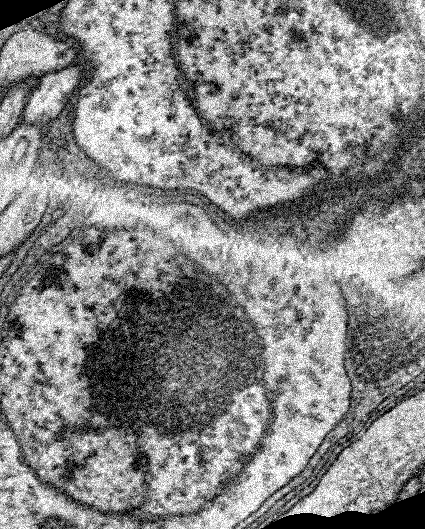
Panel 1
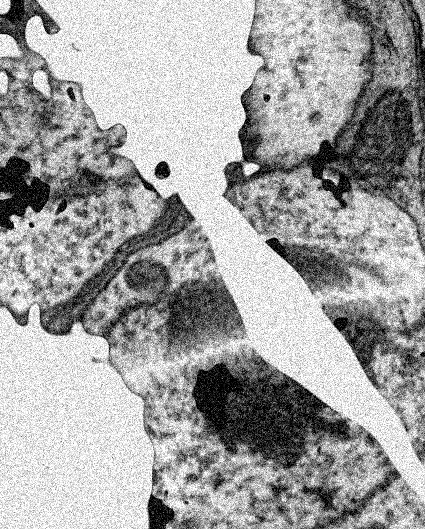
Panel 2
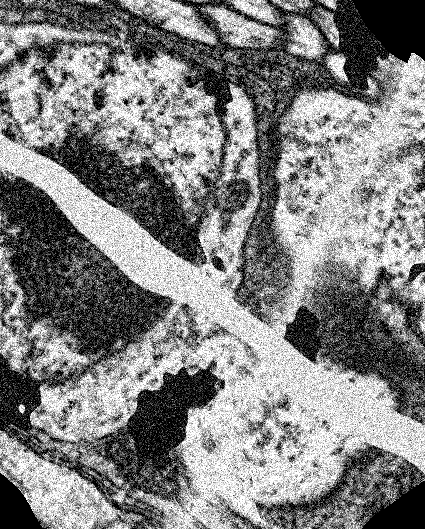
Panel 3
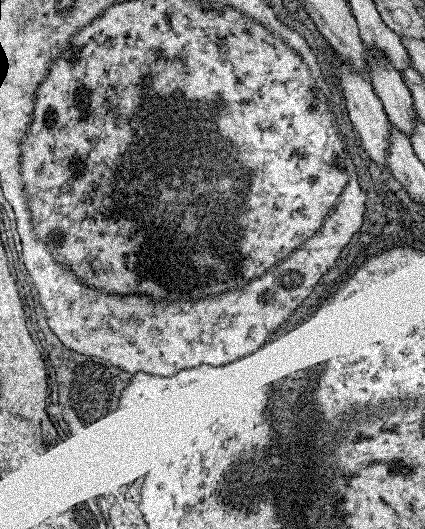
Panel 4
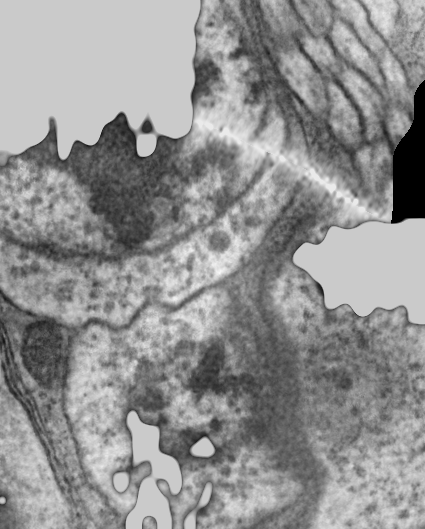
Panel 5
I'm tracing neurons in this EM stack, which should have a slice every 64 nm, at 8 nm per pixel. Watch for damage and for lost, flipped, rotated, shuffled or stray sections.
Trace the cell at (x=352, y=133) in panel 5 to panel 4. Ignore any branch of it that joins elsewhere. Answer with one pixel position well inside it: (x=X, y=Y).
(x=417, y=180)

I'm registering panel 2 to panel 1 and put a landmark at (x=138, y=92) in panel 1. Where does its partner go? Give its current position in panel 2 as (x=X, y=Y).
(x=14, y=244)

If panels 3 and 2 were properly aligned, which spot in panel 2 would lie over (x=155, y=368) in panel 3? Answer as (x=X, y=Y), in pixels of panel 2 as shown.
(x=302, y=212)

